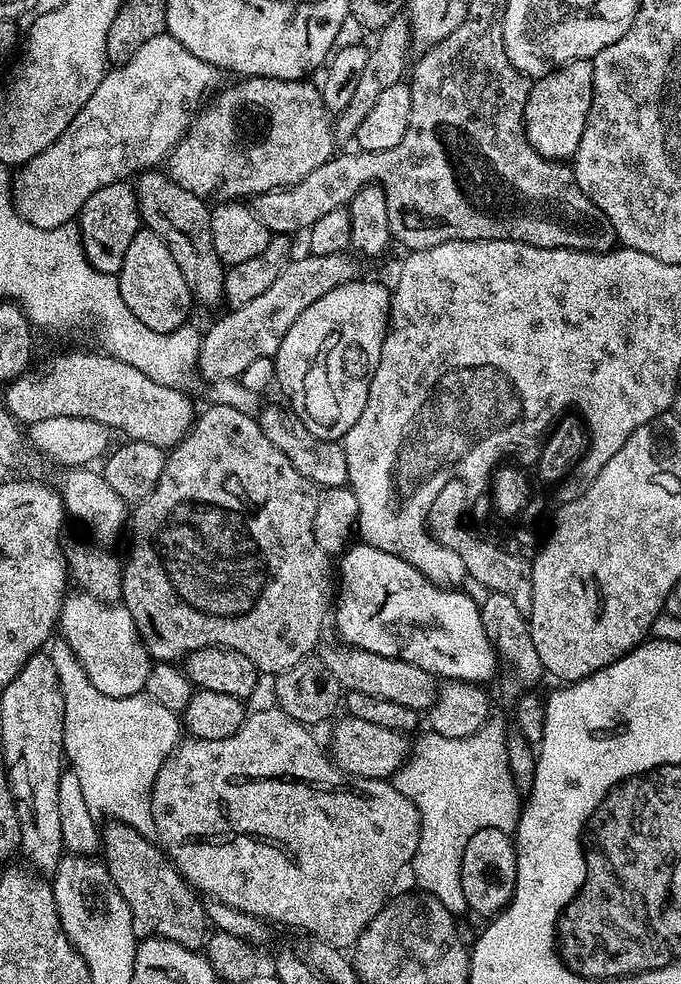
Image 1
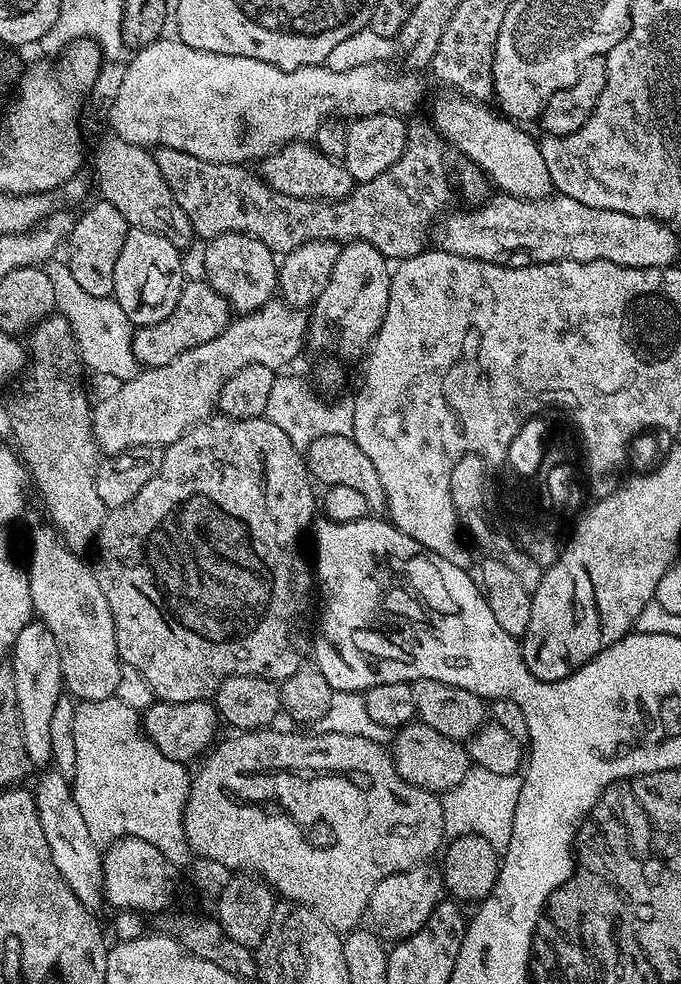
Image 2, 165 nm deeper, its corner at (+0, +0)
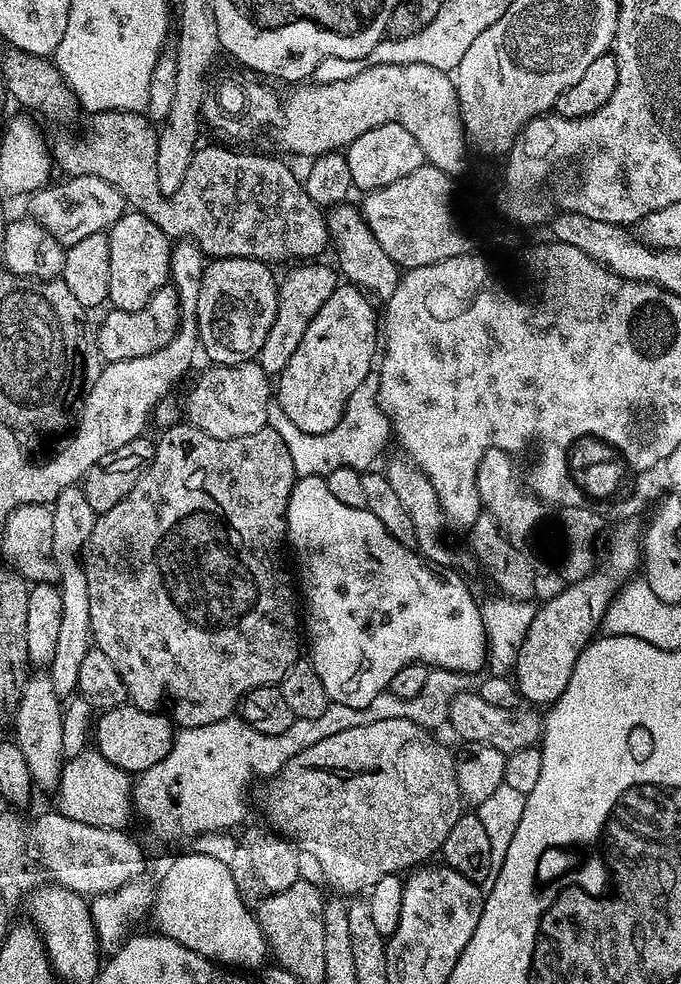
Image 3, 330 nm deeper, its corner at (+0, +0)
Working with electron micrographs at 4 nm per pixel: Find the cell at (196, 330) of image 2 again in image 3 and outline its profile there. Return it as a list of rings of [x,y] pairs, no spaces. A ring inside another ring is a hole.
[[[171,286],[159,288],[142,306],[142,310],[122,310],[112,308],[104,316],[100,329],[95,329],[94,343],[100,351],[101,361],[113,364],[119,360],[142,358],[146,354],[154,354],[154,350],[162,350],[166,342],[175,334],[180,324],[180,300],[176,297],[176,289]]]

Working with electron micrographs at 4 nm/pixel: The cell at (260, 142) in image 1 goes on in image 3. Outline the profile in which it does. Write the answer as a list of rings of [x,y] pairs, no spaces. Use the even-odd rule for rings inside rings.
[[[345,202],[327,209],[326,219],[330,229],[331,243],[334,248],[336,244],[336,252],[340,255],[339,275],[347,283],[364,289],[369,297],[380,302],[387,302],[394,294],[394,290],[398,290],[402,269],[388,257],[386,250],[382,250],[382,246],[378,246],[378,240],[374,238],[374,234],[364,221],[363,211],[357,205],[355,208],[352,202]]]

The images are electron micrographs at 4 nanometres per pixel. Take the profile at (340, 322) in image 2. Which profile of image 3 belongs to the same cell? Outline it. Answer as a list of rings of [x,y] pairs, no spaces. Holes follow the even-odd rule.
[[[341,283],[322,303],[302,342],[278,375],[280,385],[275,385],[274,400],[286,412],[286,417],[306,434],[322,435],[336,426],[347,398],[362,378],[373,371],[378,356],[378,308],[375,306],[364,289]]]

